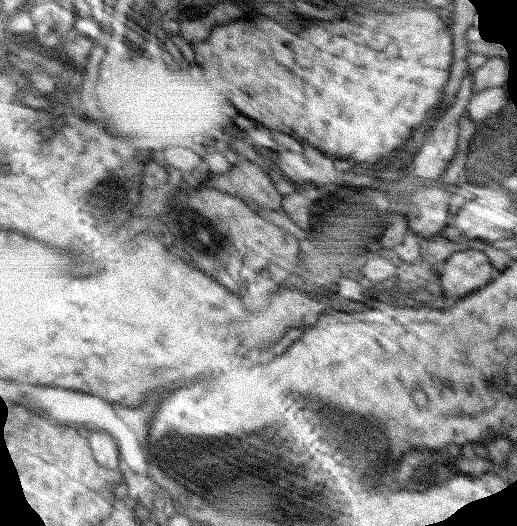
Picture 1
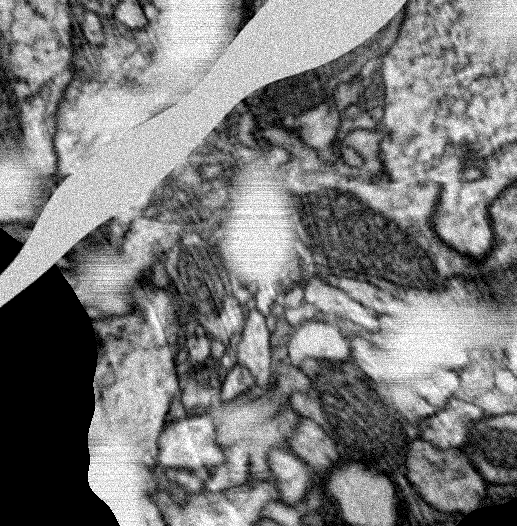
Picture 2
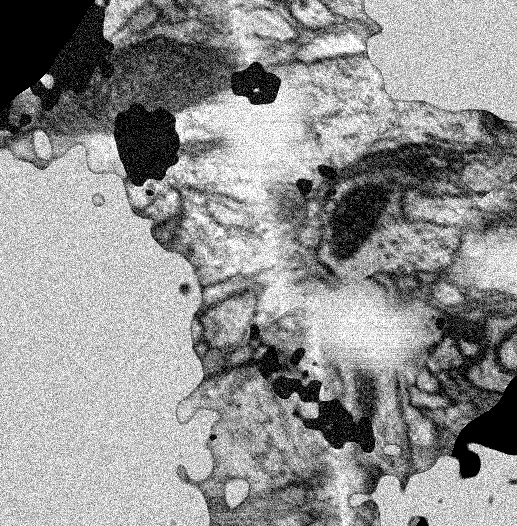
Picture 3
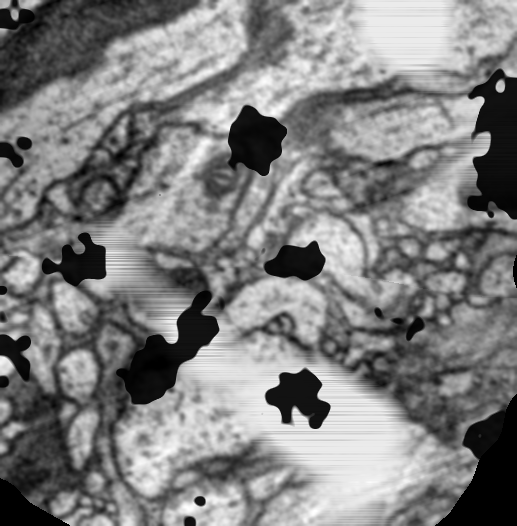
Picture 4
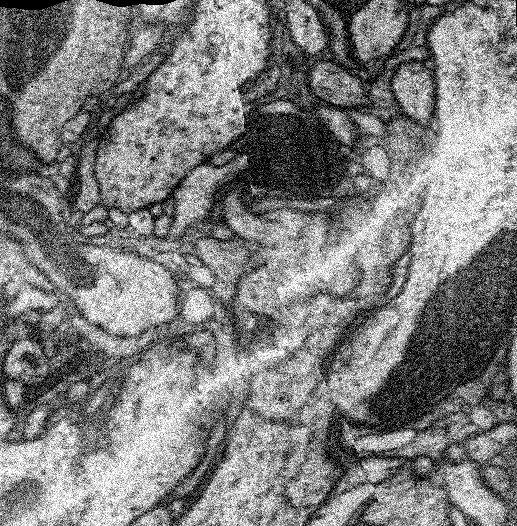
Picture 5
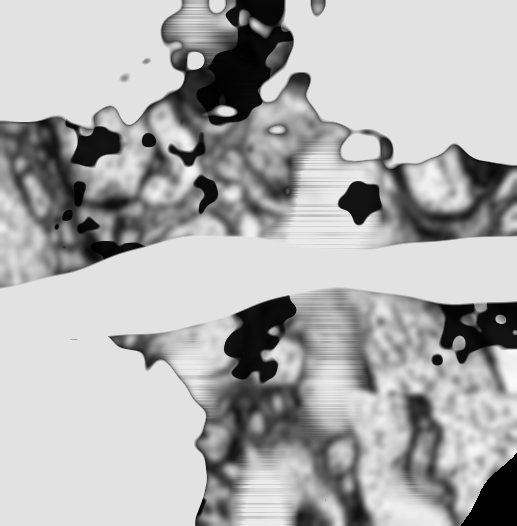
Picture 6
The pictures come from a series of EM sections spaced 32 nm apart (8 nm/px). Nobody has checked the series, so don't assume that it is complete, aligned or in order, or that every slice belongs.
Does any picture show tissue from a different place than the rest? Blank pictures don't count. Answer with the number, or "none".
2

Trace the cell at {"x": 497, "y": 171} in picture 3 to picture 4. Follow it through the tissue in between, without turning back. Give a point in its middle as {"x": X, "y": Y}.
{"x": 438, "y": 82}

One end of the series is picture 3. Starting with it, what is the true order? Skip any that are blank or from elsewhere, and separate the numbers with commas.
3, 1, 5, 6, 4

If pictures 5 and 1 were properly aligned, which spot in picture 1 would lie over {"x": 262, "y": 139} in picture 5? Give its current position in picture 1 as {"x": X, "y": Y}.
{"x": 346, "y": 208}

